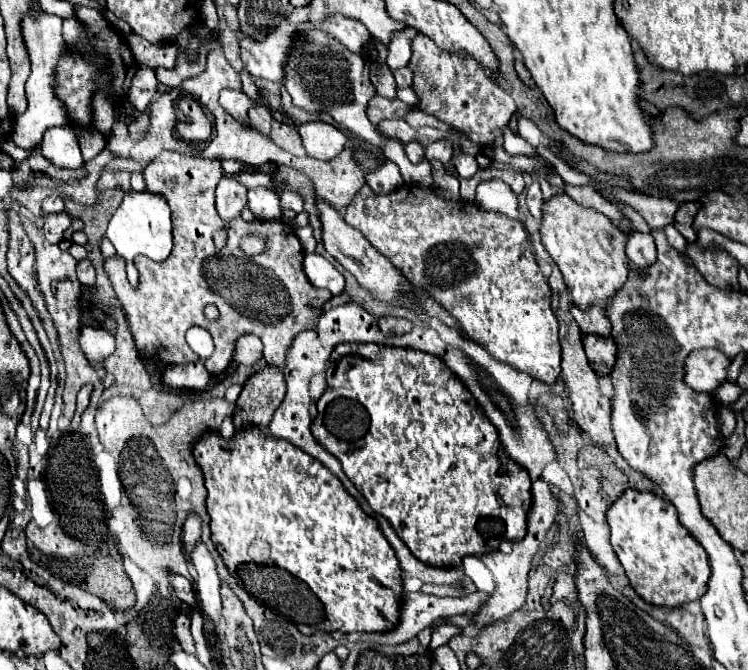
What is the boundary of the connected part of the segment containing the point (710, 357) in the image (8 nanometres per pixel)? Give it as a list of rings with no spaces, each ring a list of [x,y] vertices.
[[[714,348],[696,350],[686,362],[686,384],[694,390],[716,392],[728,378],[730,360]]]

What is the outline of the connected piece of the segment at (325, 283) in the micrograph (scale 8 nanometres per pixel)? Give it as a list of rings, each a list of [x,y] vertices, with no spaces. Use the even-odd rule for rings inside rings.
[[[308,254],[304,260],[304,272],[316,288],[326,288],[334,296],[344,290],[344,276],[320,254]]]

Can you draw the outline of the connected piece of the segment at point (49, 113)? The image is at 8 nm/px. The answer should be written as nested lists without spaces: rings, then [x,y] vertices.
[[[40,8],[36,10],[36,18],[24,20],[24,36],[28,36],[28,54],[32,62],[32,74],[26,82],[26,96],[28,96],[28,110],[22,116],[16,116],[14,126],[12,126],[12,140],[16,146],[22,148],[36,148],[42,142],[42,134],[52,128],[52,126],[64,126],[66,124],[66,112],[64,104],[54,96],[52,92],[52,80],[54,80],[54,66],[56,60],[60,58],[62,50],[66,48],[66,42],[62,38],[62,20],[58,16],[46,14]]]

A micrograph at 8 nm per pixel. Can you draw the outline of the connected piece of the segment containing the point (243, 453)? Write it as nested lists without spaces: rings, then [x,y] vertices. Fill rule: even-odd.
[[[246,428],[246,432],[236,432],[230,440],[224,440],[216,432],[208,432],[206,436],[202,436],[198,440],[198,444],[194,444],[194,458],[204,472],[204,480],[206,480],[206,488],[208,488],[206,508],[208,508],[208,514],[210,514],[212,540],[216,542],[218,552],[220,552],[224,564],[228,566],[230,574],[260,604],[264,604],[266,608],[286,616],[290,622],[296,622],[296,628],[302,634],[314,634],[318,630],[322,630],[322,632],[342,632],[342,634],[350,634],[350,632],[388,632],[400,622],[400,604],[402,604],[402,592],[404,592],[402,590],[402,570],[400,570],[400,562],[396,560],[396,554],[392,552],[392,546],[388,544],[386,536],[382,534],[378,522],[358,506],[358,502],[344,490],[340,480],[336,476],[332,476],[332,472],[328,472],[328,468],[324,468],[318,460],[314,460],[312,456],[308,456],[306,452],[302,452],[300,448],[292,446],[286,440],[266,436],[260,428]],[[254,538],[262,538],[270,544],[270,560],[264,562],[264,564],[256,564],[248,554],[248,548],[254,542]]]

